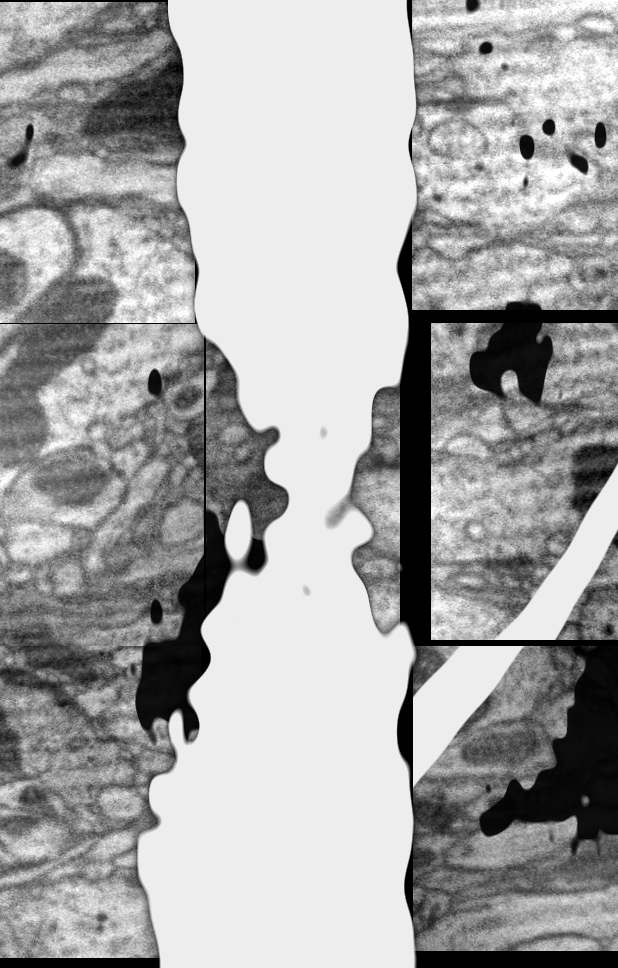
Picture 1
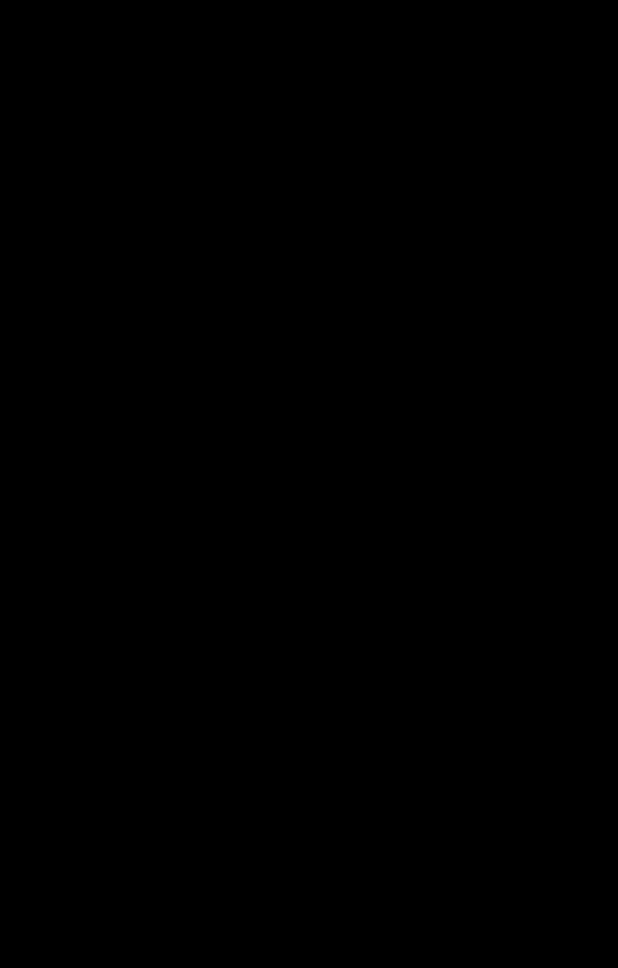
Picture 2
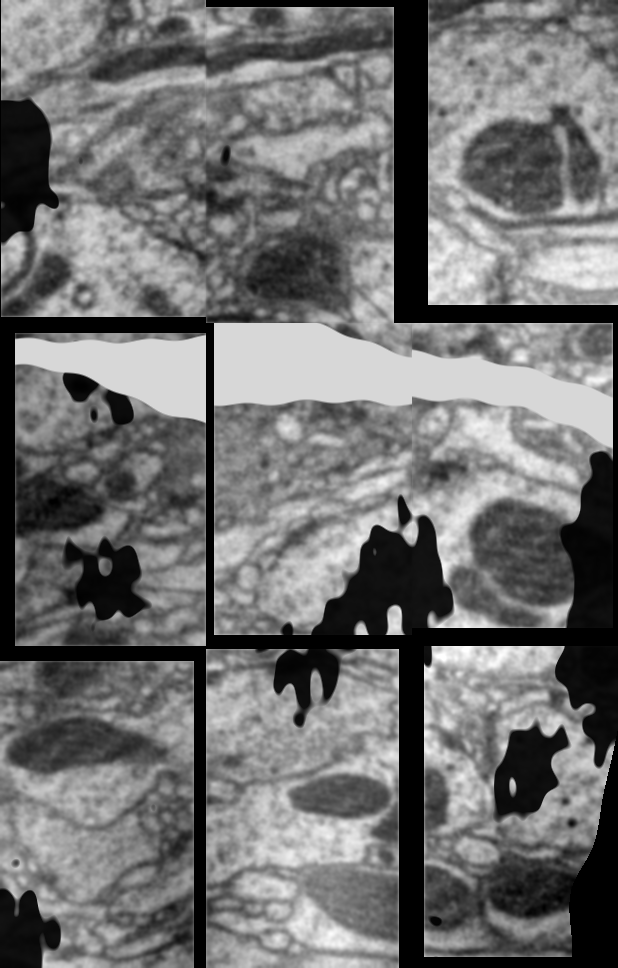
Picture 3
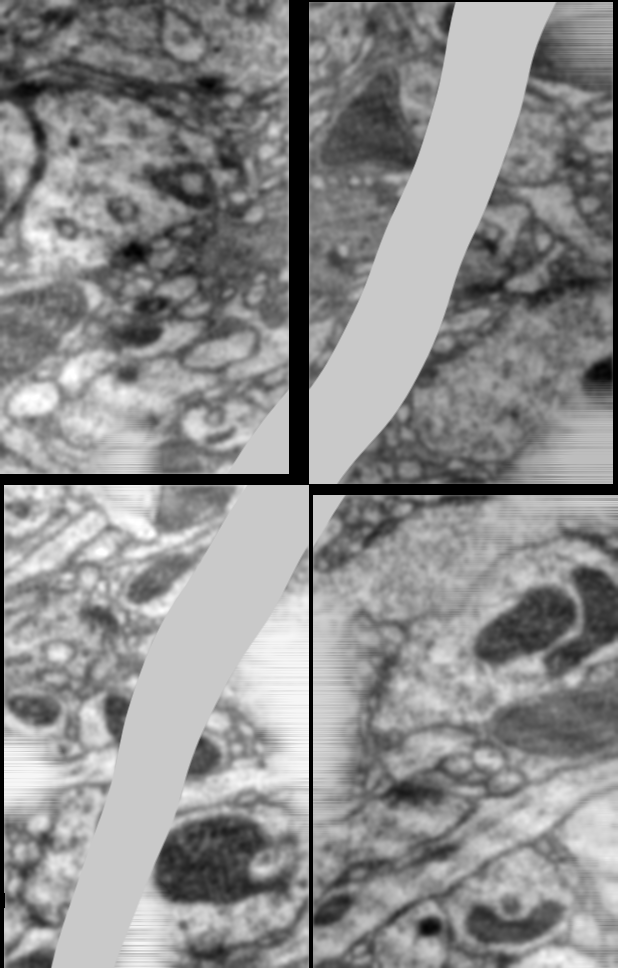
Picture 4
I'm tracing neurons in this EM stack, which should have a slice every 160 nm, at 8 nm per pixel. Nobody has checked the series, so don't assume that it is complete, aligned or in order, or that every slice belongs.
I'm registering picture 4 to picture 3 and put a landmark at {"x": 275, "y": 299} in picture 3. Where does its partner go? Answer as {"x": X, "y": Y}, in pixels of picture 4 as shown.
{"x": 335, "y": 166}

